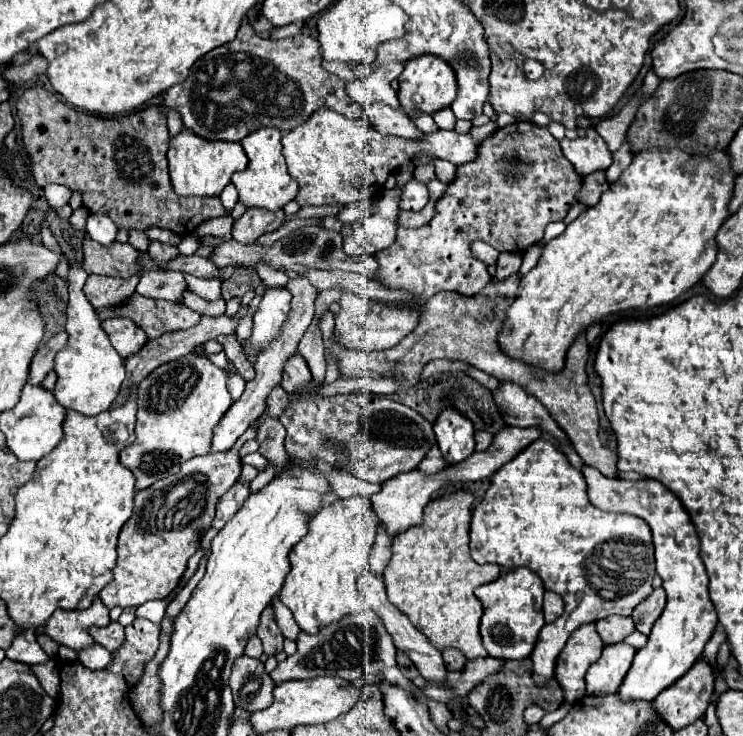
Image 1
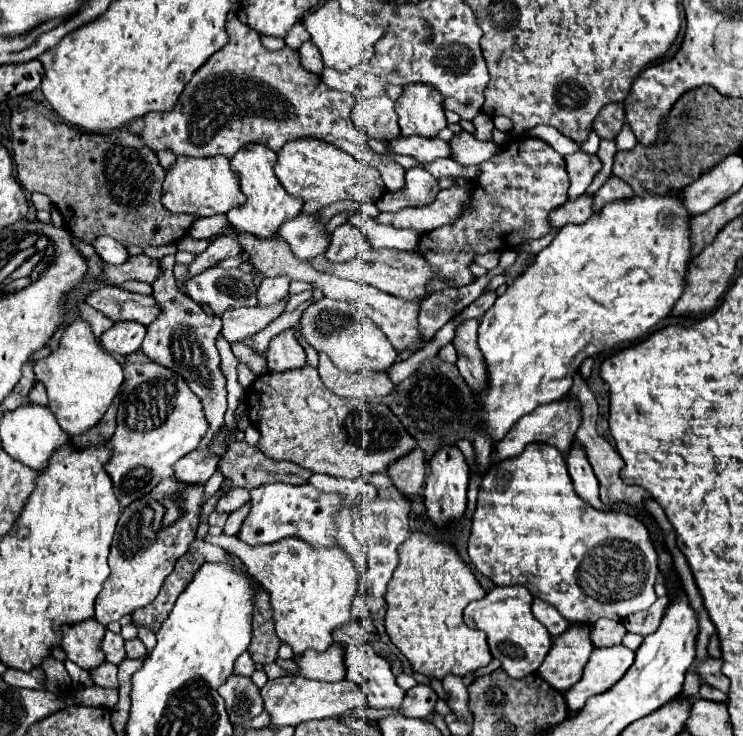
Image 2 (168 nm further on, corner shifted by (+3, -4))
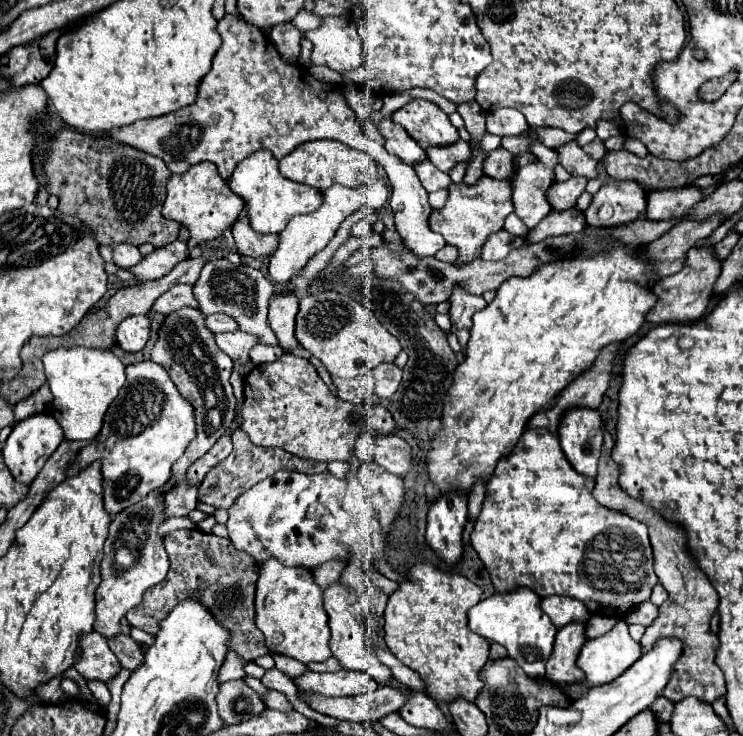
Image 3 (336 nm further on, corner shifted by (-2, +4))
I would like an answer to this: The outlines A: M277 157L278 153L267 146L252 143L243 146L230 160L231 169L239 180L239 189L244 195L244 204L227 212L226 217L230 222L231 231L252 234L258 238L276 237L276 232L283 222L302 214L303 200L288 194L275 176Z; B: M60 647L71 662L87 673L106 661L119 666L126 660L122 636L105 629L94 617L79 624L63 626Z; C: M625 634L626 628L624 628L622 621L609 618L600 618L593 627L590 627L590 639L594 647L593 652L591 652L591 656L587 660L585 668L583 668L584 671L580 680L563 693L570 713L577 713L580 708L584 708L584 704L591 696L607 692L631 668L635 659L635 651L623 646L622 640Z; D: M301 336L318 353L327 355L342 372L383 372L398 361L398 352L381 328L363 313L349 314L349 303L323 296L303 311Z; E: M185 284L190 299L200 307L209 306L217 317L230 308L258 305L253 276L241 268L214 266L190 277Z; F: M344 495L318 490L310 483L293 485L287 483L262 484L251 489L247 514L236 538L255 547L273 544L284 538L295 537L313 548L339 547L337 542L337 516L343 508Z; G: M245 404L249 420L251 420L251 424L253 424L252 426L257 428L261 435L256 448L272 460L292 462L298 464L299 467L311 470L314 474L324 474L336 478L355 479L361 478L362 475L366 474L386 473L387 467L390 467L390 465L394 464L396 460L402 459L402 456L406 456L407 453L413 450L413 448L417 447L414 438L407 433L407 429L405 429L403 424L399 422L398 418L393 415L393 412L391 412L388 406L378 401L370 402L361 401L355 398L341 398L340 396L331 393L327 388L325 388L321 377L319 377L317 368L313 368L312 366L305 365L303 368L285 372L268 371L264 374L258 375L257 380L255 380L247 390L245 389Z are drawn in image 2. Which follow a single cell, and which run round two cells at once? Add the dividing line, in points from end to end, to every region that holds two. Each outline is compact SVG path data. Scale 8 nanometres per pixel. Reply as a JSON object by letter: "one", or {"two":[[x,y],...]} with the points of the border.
{"A":"one","B":{"two":[[106,629],[100,642],[100,649],[104,653],[105,661]]},"C":{"two":[[622,643],[608,645],[594,647]]},"D":"one","E":"one","F":"one","G":"one"}

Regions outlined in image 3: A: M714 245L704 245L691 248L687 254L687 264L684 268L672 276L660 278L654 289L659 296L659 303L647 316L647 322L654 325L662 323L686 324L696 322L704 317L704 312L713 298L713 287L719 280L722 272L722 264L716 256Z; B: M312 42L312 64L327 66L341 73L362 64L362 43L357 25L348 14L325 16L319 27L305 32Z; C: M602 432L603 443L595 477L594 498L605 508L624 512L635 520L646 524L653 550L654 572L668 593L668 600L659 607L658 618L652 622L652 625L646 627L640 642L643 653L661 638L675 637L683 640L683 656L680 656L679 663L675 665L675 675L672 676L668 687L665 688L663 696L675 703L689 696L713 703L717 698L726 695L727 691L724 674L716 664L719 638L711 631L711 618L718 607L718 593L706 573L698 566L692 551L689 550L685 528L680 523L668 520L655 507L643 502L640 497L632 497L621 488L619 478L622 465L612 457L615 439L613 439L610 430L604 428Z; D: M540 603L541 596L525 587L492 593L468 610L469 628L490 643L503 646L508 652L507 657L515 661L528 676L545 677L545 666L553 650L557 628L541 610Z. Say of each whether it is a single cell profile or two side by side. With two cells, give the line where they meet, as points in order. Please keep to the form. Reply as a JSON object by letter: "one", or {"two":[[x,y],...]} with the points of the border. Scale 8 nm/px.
{"A":"one","B":"one","C":"one","D":"one"}

